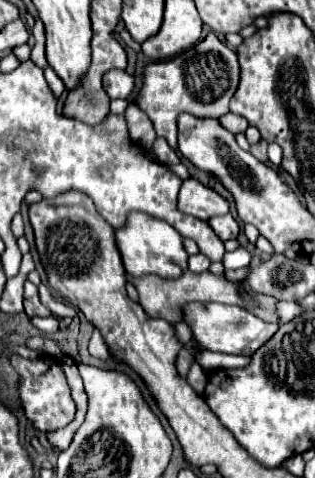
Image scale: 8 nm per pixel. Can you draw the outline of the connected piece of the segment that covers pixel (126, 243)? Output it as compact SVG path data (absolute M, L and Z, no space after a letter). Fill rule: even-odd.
M127 213L127 225L115 229L115 243L125 271L133 277L155 273L165 279L175 279L187 271L187 253L183 249L181 235L165 221L147 217L147 213Z

